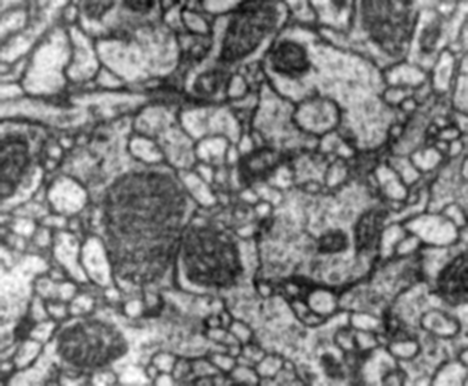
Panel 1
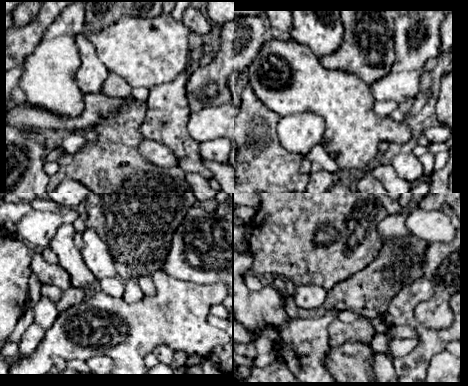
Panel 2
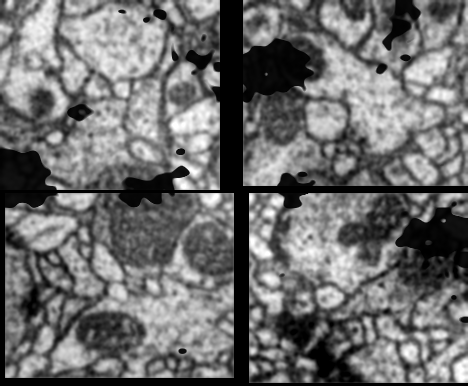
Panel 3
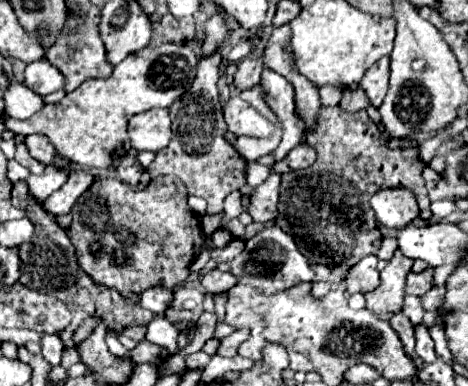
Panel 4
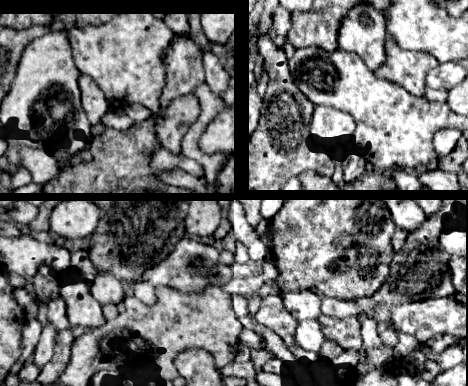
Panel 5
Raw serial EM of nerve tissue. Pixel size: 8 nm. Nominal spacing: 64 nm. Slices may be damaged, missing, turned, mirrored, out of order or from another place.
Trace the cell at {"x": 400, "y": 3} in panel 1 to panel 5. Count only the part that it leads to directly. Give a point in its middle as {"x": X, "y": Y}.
{"x": 409, "y": 70}

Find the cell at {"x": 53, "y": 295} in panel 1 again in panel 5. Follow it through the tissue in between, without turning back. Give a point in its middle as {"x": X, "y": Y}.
{"x": 46, "y": 290}

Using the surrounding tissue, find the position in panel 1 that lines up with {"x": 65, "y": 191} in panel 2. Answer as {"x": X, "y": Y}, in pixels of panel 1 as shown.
{"x": 59, "y": 190}

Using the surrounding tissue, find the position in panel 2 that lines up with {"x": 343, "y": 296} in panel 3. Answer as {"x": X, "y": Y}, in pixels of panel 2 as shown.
{"x": 320, "y": 295}

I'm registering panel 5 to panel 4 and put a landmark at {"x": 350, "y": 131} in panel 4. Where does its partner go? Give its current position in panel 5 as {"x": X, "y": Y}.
{"x": 117, "y": 144}

